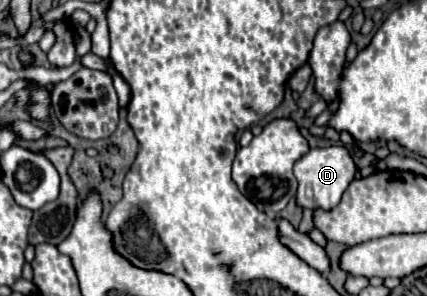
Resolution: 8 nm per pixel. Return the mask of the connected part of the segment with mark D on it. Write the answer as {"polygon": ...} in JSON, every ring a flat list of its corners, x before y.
{"polygon":[[336,144,336,146,326,146,326,148,312,148,310,152,306,152,294,166,294,174,298,178,298,194,296,200,300,206,304,208,324,208,330,210,334,208,344,190,348,188,348,184,352,182,354,174,356,174,356,166,354,166,354,158,348,146,344,144]]}

